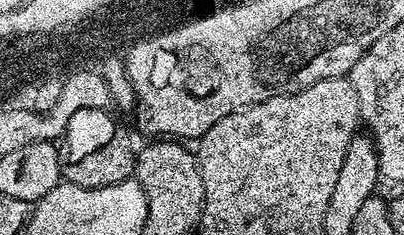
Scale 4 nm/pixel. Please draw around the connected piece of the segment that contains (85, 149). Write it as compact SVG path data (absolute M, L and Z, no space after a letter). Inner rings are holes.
M86 109L77 111L73 119L69 119L69 127L65 127L61 140L58 142L59 151L59 172L64 177L66 184L77 187L109 187L113 183L132 180L137 160L137 151L117 151L107 153L107 159L101 165L75 165L83 157L91 155L97 147L107 143L113 135L113 125L119 122L120 118L107 109ZM77 169L77 171L73 171Z

